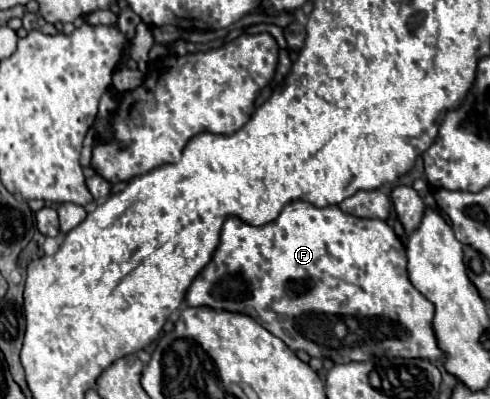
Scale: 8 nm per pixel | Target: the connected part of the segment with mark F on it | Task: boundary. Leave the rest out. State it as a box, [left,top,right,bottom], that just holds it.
[187,201,443,363]

